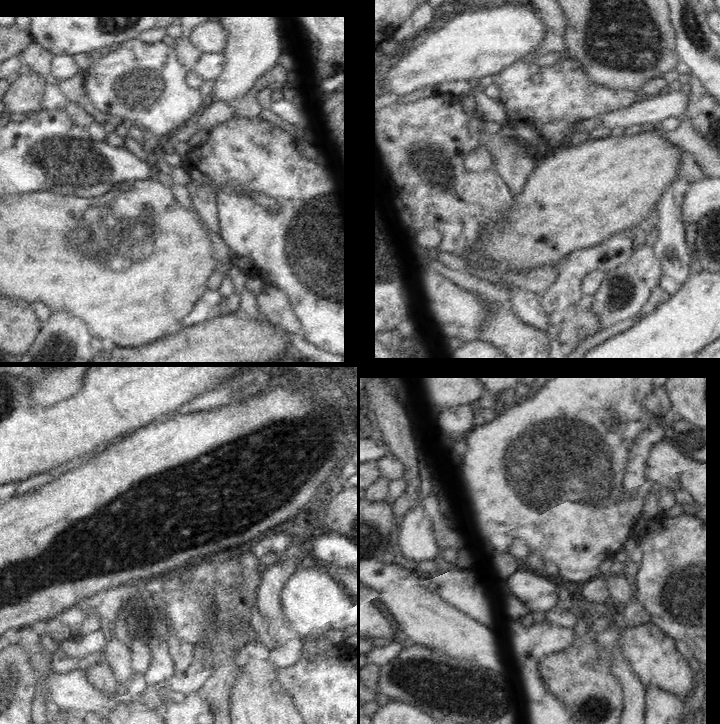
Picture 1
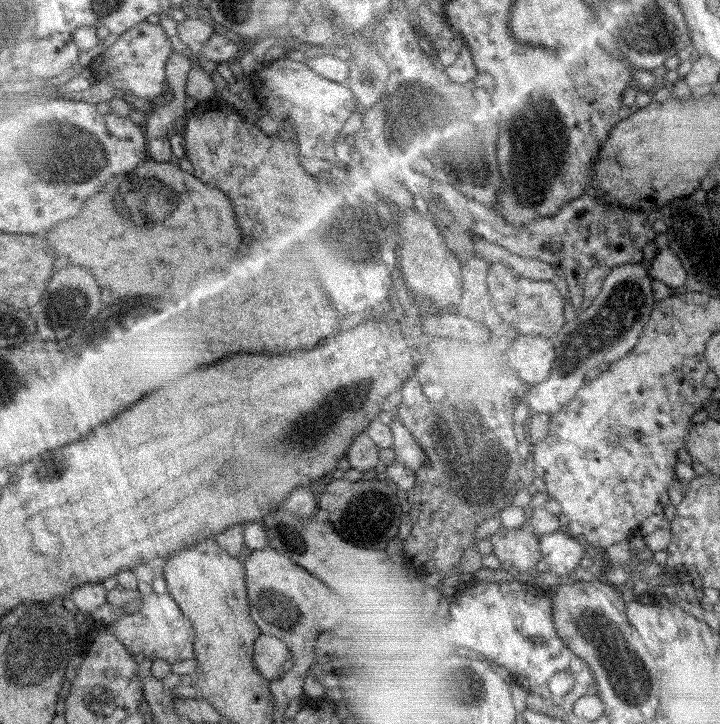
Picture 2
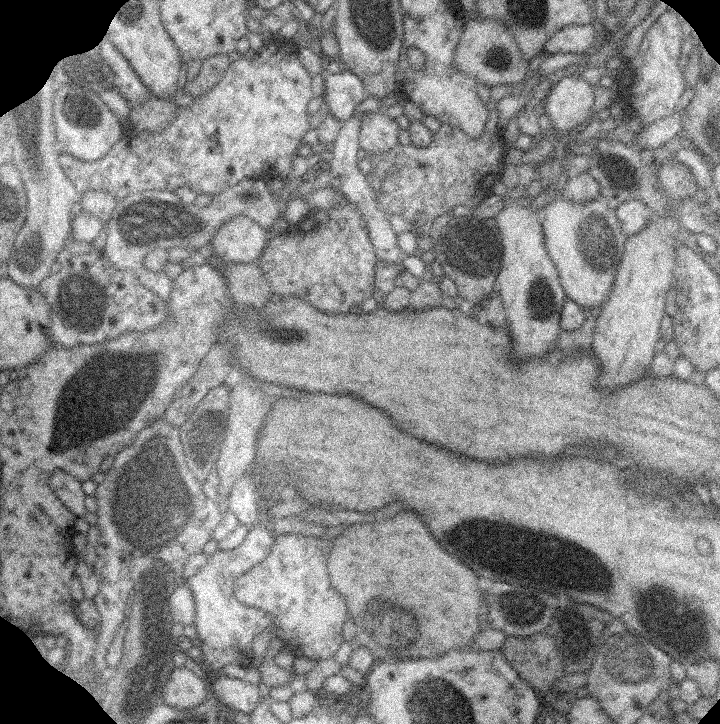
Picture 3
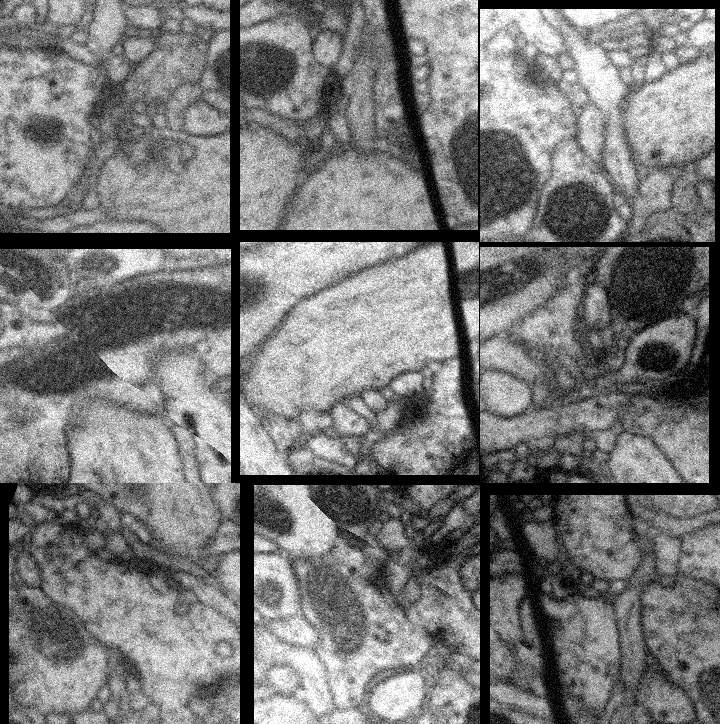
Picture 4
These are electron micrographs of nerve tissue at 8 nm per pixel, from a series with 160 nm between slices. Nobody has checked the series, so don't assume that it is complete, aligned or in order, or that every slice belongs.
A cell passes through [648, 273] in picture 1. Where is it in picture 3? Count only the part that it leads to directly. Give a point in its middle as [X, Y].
[141, 222]

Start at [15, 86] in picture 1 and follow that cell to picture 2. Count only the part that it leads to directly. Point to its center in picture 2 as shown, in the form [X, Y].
[51, 56]

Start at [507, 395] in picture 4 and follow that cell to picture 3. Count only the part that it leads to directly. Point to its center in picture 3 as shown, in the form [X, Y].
[240, 239]

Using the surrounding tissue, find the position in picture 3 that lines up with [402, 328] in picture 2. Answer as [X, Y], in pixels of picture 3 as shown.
[315, 360]

